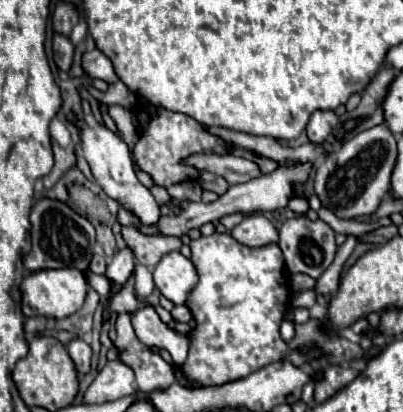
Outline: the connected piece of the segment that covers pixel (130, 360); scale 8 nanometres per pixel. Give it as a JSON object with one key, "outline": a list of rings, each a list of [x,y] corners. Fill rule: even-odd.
{"outline":[[[120,312],[114,322],[116,338],[112,344],[120,352],[120,362],[134,372],[140,392],[166,390],[170,384],[174,384],[174,372],[158,352],[152,352],[136,338],[130,322],[132,314],[134,312]]]}

